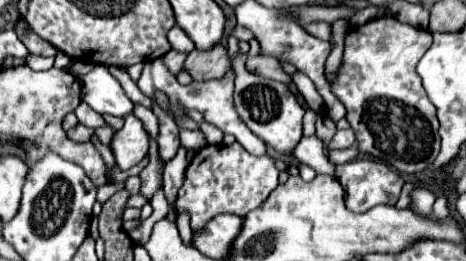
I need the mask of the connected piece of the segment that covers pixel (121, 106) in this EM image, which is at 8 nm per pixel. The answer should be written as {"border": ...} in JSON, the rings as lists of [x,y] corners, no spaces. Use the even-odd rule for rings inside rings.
{"border":[[[95,66],[87,78],[81,80],[81,98],[99,114],[125,118],[133,114],[133,102],[127,98],[119,82],[111,76],[107,66]]]}

